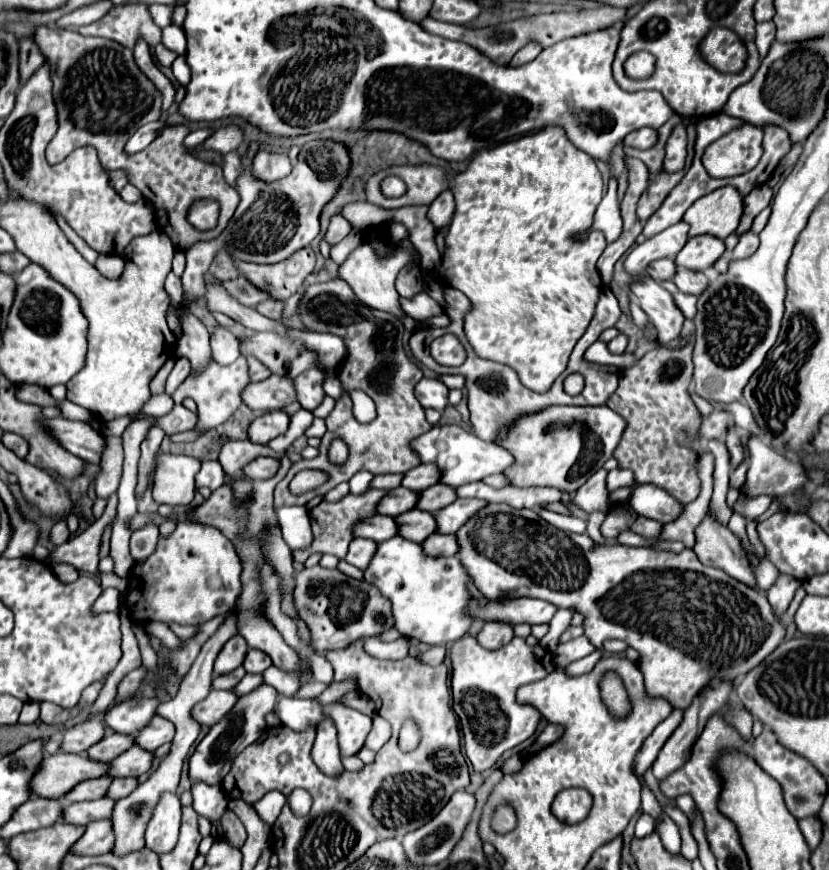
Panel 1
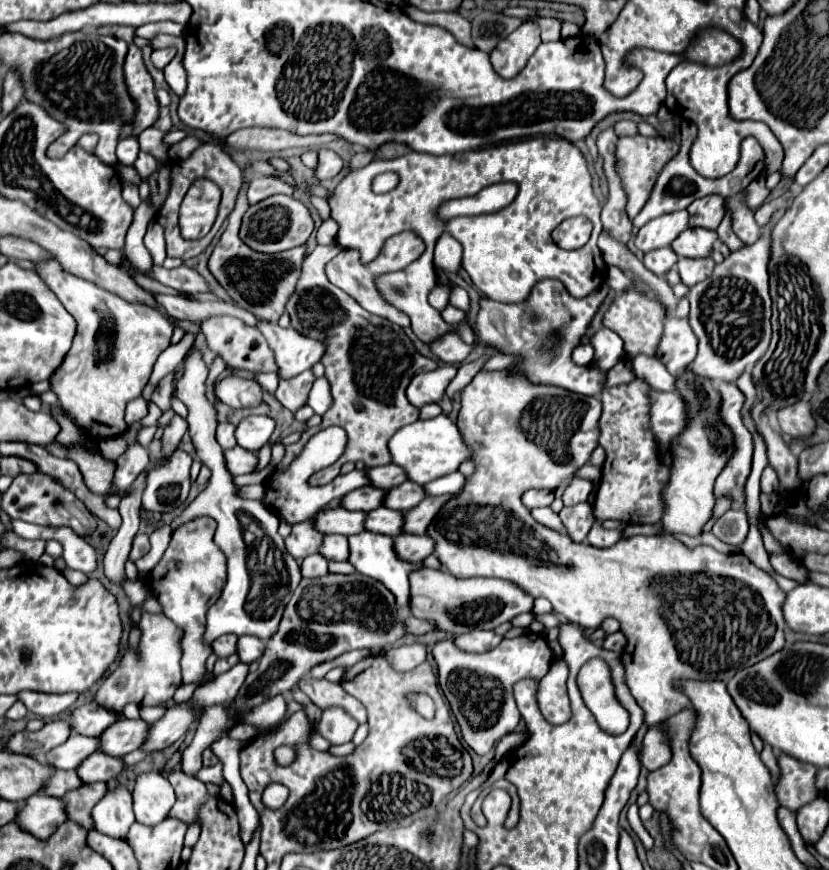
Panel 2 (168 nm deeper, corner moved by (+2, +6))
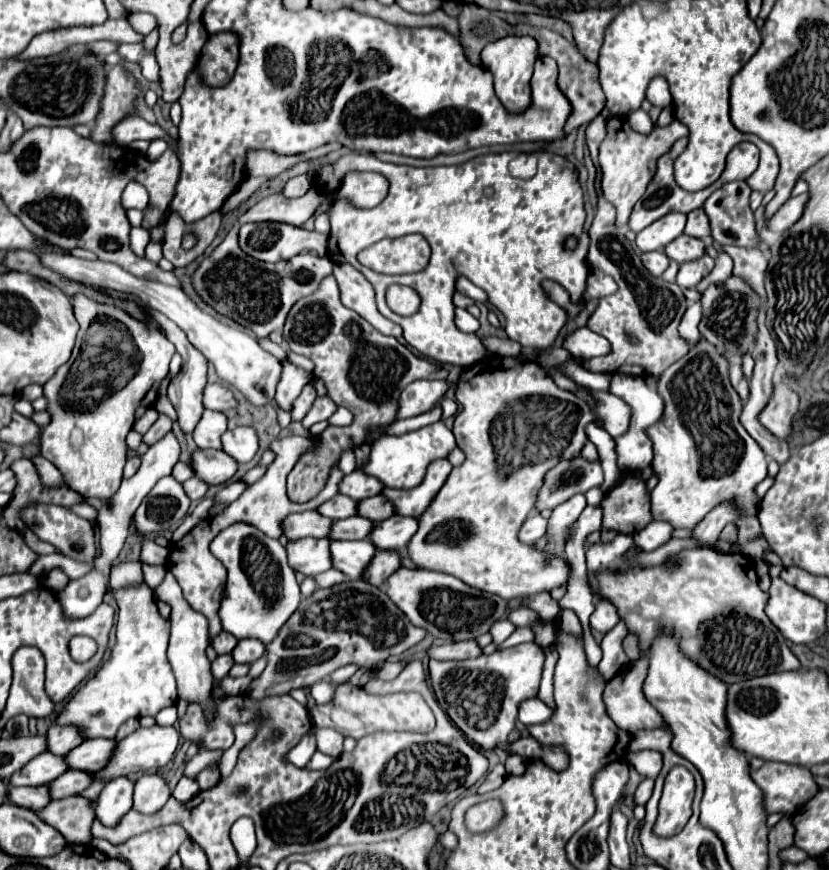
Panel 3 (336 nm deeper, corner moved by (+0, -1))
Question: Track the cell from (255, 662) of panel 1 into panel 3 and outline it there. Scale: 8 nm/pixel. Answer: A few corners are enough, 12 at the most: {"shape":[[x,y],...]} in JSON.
{"shape":[[242,639],[232,651],[236,663],[254,663],[264,643]]}

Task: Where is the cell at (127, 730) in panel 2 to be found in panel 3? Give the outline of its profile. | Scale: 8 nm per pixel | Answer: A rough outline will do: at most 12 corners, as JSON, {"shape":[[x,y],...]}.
{"shape":[[90,739],[66,753],[68,769],[94,773],[112,755],[116,741]]}

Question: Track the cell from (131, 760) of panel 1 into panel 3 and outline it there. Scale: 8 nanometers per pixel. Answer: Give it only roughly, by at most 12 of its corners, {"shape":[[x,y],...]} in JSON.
{"shape":[[68,769],[50,783],[50,799],[78,795],[90,773]]}

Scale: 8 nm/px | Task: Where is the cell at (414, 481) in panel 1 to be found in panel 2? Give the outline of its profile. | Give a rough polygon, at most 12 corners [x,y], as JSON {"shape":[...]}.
{"shape":[[396,464],[368,468],[372,486],[390,490],[406,482]]}

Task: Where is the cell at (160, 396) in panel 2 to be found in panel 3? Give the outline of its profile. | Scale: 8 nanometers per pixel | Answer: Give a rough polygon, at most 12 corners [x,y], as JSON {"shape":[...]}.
{"shape":[[160,415],[150,431],[142,435],[142,443],[154,445],[170,431],[172,419]]}

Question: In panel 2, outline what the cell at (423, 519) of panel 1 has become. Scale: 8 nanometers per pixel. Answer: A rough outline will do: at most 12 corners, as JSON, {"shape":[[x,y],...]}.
{"shape":[[386,506],[368,512],[370,532],[396,538],[404,532],[404,512]]}

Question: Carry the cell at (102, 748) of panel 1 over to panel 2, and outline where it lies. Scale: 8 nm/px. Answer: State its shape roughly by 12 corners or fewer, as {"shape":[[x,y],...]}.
{"shape":[[72,734],[48,752],[58,770],[76,770],[100,748],[100,738]]}

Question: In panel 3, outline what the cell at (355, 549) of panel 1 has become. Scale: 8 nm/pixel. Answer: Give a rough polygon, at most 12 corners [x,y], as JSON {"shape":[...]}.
{"shape":[[328,539],[288,541],[288,565],[304,577],[332,567]]}

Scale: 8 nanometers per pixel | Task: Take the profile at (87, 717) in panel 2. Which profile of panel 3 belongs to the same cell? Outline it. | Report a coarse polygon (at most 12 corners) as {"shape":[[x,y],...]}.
{"shape":[[52,725],[46,733],[46,751],[64,755],[82,743],[74,727]]}

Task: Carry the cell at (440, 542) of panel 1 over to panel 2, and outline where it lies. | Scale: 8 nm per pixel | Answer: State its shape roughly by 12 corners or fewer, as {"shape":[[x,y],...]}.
{"shape":[[400,534],[396,552],[408,562],[434,554],[436,542],[418,534]]}

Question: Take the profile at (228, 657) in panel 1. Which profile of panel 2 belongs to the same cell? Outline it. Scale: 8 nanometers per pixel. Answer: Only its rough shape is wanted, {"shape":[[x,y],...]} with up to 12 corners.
{"shape":[[236,634],[214,640],[212,652],[218,658],[236,654]]}

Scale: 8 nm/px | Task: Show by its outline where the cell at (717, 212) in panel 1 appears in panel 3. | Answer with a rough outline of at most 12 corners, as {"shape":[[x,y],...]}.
{"shape":[[702,209],[688,213],[684,233],[704,239],[710,223]]}

